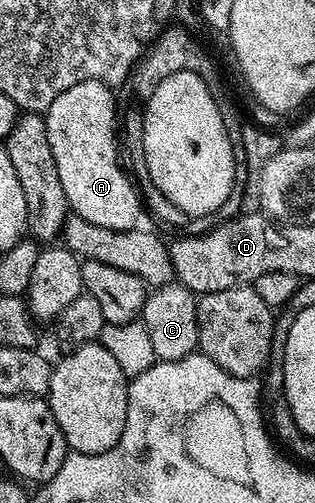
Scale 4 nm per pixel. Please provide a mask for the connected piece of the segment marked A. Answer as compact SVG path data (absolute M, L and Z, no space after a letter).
M97 80L78 82L78 86L70 86L70 90L58 94L58 98L50 102L43 117L46 134L50 137L50 150L54 150L54 162L58 162L58 178L62 182L62 190L66 190L69 209L75 215L86 218L86 222L94 222L94 226L106 226L106 230L131 230L141 223L142 201L129 173L123 172L116 161L118 132L116 136L116 100L112 92L109 85Z

